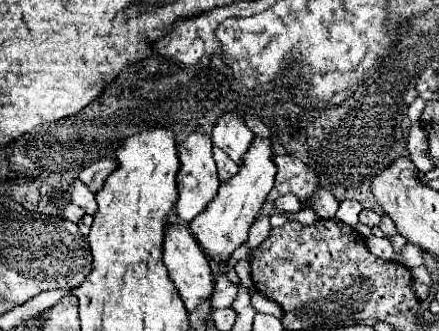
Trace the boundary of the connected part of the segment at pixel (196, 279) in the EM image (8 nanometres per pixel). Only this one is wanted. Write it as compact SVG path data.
M170 223L166 225L166 233L164 233L164 265L168 269L168 275L172 279L172 283L176 285L184 305L188 311L196 309L198 303L202 301L202 297L212 295L212 269L210 263L206 259L206 255L202 253L202 249L196 245L192 233L188 231L188 227L184 223Z

